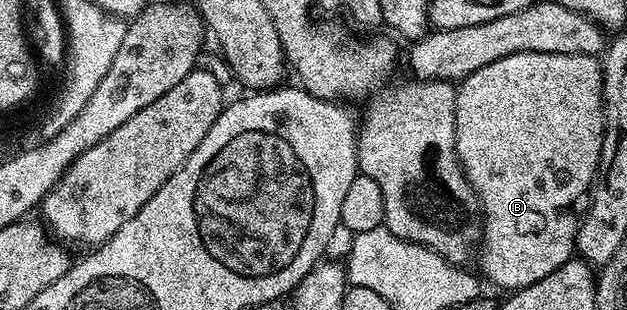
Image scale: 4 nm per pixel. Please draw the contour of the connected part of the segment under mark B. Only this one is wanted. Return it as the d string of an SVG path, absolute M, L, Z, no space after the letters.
M522 52L514 56L506 56L502 60L494 60L494 64L486 64L486 68L478 68L478 72L474 72L459 83L456 92L456 155L460 158L460 166L464 170L466 180L480 198L484 224L478 247L478 262L480 258L479 273L484 278L488 277L496 286L505 286L505 291L515 292L523 286L529 286L550 276L550 272L554 272L573 257L576 248L576 229L580 227L580 218L572 213L575 212L576 205L580 201L581 205L591 191L592 182L596 178L596 169L600 163L603 135L604 68L601 59L591 54Z

